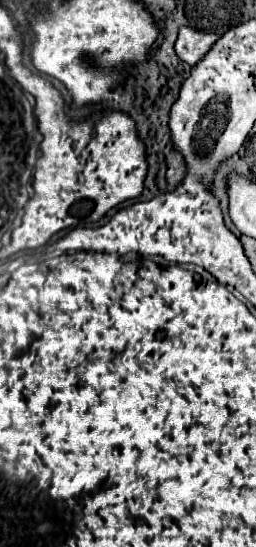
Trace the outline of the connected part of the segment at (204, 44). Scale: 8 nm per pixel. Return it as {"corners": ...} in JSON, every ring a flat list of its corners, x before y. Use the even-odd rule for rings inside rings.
{"corners":[[180,28,180,36,176,40,176,54,190,66,196,66,216,44,220,36,212,32,200,32,194,28]]}

